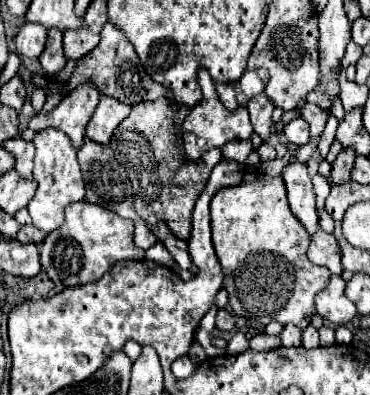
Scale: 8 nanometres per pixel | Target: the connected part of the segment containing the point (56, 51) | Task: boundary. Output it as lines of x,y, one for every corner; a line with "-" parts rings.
57,28
49,30
45,50
43,50
41,58
39,58
43,70
45,70
49,76
59,74
59,72
65,68
65,62
67,62
65,54
63,54
63,46
61,46
61,34
63,34
63,32
57,30

